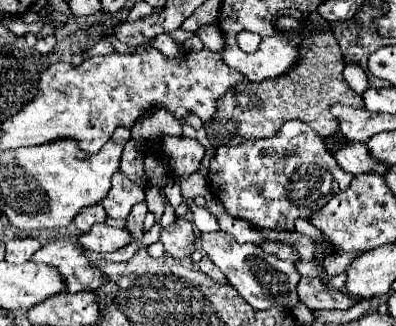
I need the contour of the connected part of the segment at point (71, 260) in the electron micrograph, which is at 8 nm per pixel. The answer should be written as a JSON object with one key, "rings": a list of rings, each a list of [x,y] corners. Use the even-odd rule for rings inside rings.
{"rings":[[[51,241],[43,245],[31,261],[59,269],[59,273],[65,277],[69,293],[97,291],[107,279],[99,269],[91,265],[83,245],[71,241]]]}

